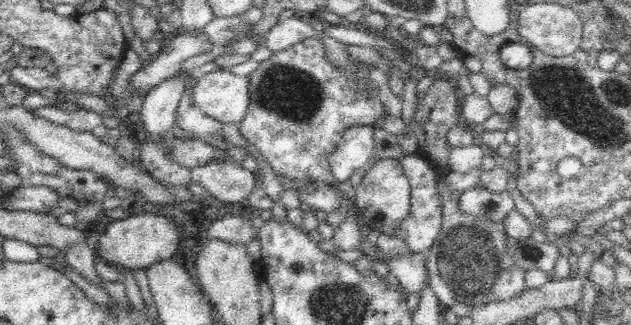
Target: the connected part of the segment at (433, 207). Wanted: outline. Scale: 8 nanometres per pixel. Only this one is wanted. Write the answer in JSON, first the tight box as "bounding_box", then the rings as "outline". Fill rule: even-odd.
{"bounding_box":[398,153,443,254],"outline":[[[417,153],[407,157],[403,156],[400,161],[404,174],[410,181],[412,206],[411,213],[401,224],[398,238],[403,239],[414,254],[424,254],[434,246],[434,241],[440,234],[443,221],[442,201],[437,183],[438,173],[427,160],[422,159],[422,156],[418,156]]]}

